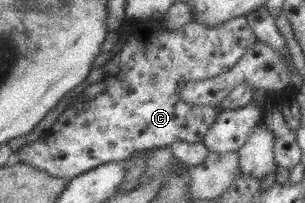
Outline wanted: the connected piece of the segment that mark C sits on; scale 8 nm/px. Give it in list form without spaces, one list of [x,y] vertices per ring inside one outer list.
[[[244,16],[231,18],[211,27],[204,25],[204,23],[200,23],[200,21],[192,20],[176,29],[164,29],[164,25],[160,23],[160,18],[153,21],[150,19],[139,19],[138,22],[132,22],[132,20],[128,20],[128,17],[126,17],[126,20],[122,22],[122,30],[126,30],[126,32],[128,32],[128,36],[126,36],[126,39],[123,40],[124,44],[120,48],[120,51],[116,54],[110,54],[110,58],[105,62],[106,65],[104,65],[103,79],[101,80],[101,82],[104,82],[104,91],[88,99],[88,101],[86,101],[86,103],[82,103],[81,106],[69,108],[67,112],[59,114],[53,125],[48,129],[48,131],[42,134],[41,137],[31,142],[31,144],[28,144],[28,146],[24,145],[21,148],[18,148],[18,150],[16,150],[16,154],[18,154],[18,160],[20,160],[20,162],[32,164],[34,168],[46,171],[46,173],[50,176],[68,180],[72,177],[78,176],[79,174],[88,172],[88,170],[92,170],[93,168],[96,168],[96,166],[104,164],[105,162],[124,162],[126,158],[132,157],[139,151],[170,146],[172,142],[178,142],[179,140],[183,140],[188,144],[193,142],[201,142],[202,138],[205,138],[208,126],[214,122],[214,118],[216,118],[220,110],[235,110],[236,108],[247,106],[250,100],[253,99],[252,87],[250,87],[248,83],[234,85],[230,93],[228,93],[228,95],[226,95],[222,100],[218,101],[218,103],[214,106],[195,106],[195,104],[182,101],[182,99],[178,98],[176,92],[174,92],[178,84],[182,85],[184,82],[203,81],[207,78],[214,78],[216,74],[220,74],[220,72],[224,72],[234,66],[236,60],[244,54],[244,50],[248,50],[248,47],[252,46],[252,43],[257,41],[256,35],[254,35],[254,33],[252,33],[252,29],[248,27],[248,23],[246,22],[246,19],[244,19]]]

